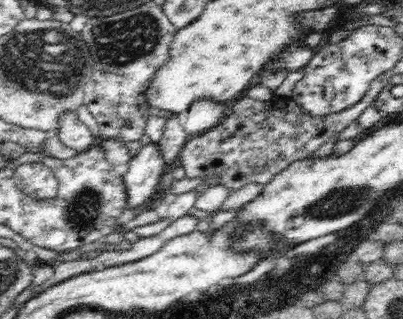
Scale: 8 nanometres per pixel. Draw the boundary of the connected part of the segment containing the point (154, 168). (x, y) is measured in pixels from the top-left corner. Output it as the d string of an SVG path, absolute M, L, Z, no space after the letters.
M158 142L143 145L127 165L122 178L128 192L128 209L138 208L148 203L148 199L158 190L158 181L169 167Z

